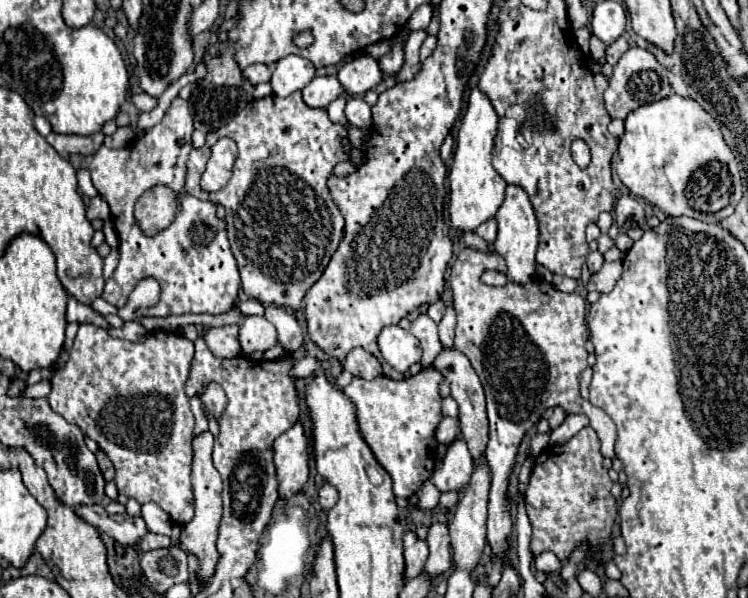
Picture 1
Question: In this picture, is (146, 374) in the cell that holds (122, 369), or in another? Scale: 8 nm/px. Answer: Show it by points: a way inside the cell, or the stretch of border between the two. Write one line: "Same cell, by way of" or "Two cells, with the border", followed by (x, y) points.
Same cell, by way of (126, 357), (138, 360)

